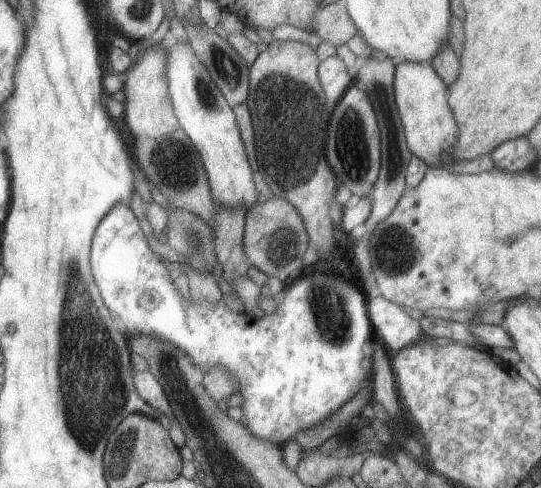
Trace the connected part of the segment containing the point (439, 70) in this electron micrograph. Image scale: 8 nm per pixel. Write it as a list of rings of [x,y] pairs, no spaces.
[[[451,45],[441,48],[432,62],[396,62],[394,93],[405,138],[411,154],[430,168],[445,169],[447,164],[457,162],[452,150],[459,138],[459,128],[448,103],[448,88],[457,82],[460,66],[460,57]]]

